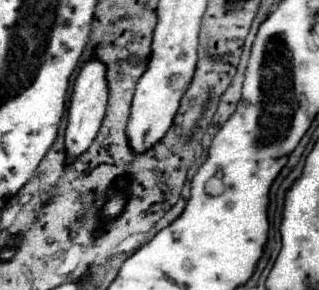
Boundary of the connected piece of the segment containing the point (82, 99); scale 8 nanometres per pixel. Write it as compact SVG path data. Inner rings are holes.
M91 59L83 65L79 77L75 79L73 85L73 95L69 101L69 111L67 111L67 129L65 129L65 163L71 165L87 147L93 143L101 121L105 117L105 105L107 105L107 81L105 81L105 67Z

